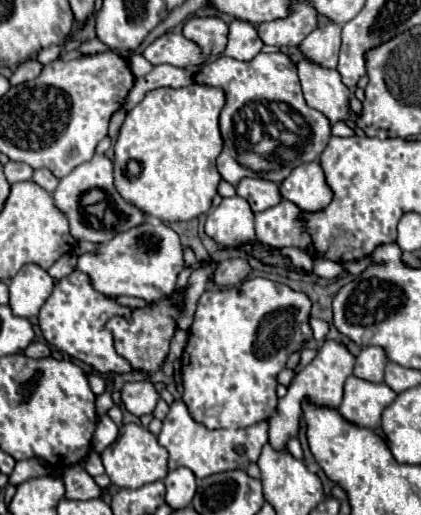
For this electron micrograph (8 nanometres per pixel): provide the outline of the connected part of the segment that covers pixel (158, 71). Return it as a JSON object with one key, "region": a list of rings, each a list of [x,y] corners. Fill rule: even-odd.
{"region":[[[158,64],[146,76],[136,78],[132,90],[126,96],[124,108],[126,110],[134,108],[144,98],[144,94],[154,90],[154,88],[160,88],[160,86],[182,88],[182,86],[190,86],[192,82],[194,82],[194,76],[186,68],[176,68],[176,66],[170,66],[170,64]]]}

